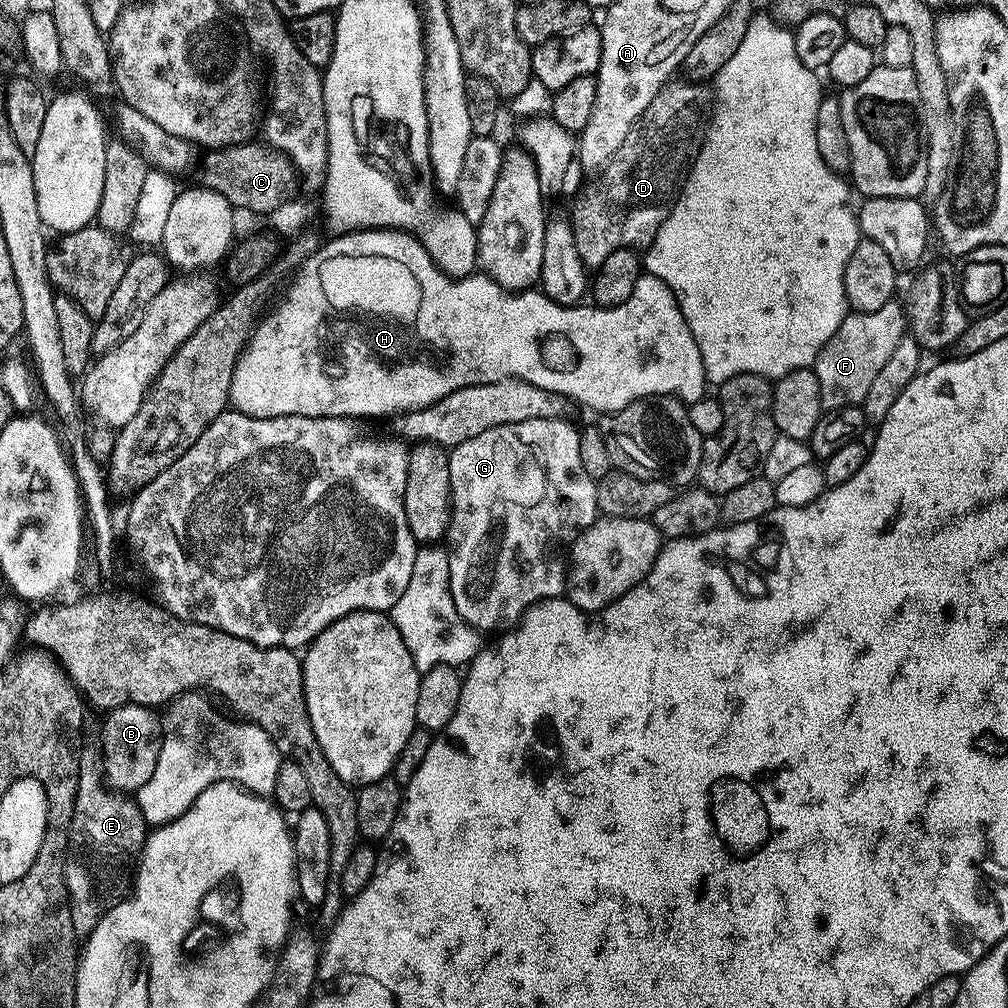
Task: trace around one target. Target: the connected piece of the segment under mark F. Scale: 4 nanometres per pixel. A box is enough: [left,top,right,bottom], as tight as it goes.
[814,302,906,410]

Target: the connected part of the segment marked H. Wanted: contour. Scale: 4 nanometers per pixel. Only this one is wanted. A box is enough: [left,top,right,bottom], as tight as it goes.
[231,230,706,420]

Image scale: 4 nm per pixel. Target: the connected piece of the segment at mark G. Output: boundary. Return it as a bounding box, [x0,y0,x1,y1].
[448,418,598,634]

